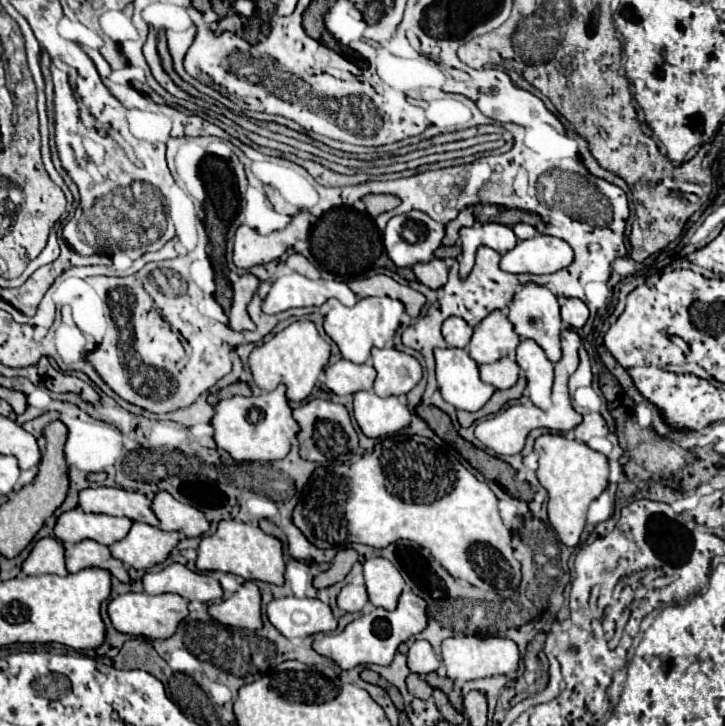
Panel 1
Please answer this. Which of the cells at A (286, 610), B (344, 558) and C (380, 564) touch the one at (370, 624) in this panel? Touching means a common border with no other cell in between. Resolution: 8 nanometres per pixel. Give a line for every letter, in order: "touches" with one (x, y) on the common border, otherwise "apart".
A: touches (324, 632)
B: apart
C: touches (397, 603)

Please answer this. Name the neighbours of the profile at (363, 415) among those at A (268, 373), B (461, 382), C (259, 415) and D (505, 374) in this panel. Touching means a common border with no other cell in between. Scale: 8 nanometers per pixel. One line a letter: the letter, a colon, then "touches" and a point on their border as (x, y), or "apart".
A: apart
B: apart
C: apart
D: apart

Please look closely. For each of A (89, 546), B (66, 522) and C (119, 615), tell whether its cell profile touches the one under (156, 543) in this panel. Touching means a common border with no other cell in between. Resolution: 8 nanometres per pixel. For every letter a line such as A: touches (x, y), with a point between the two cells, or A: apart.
A: touches (118, 559)
B: touches (124, 536)
C: apart

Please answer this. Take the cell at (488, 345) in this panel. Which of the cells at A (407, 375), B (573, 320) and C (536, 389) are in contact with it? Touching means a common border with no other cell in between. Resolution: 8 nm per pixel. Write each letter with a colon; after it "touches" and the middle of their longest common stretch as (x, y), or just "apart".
A: apart
B: apart
C: touches (516, 348)

